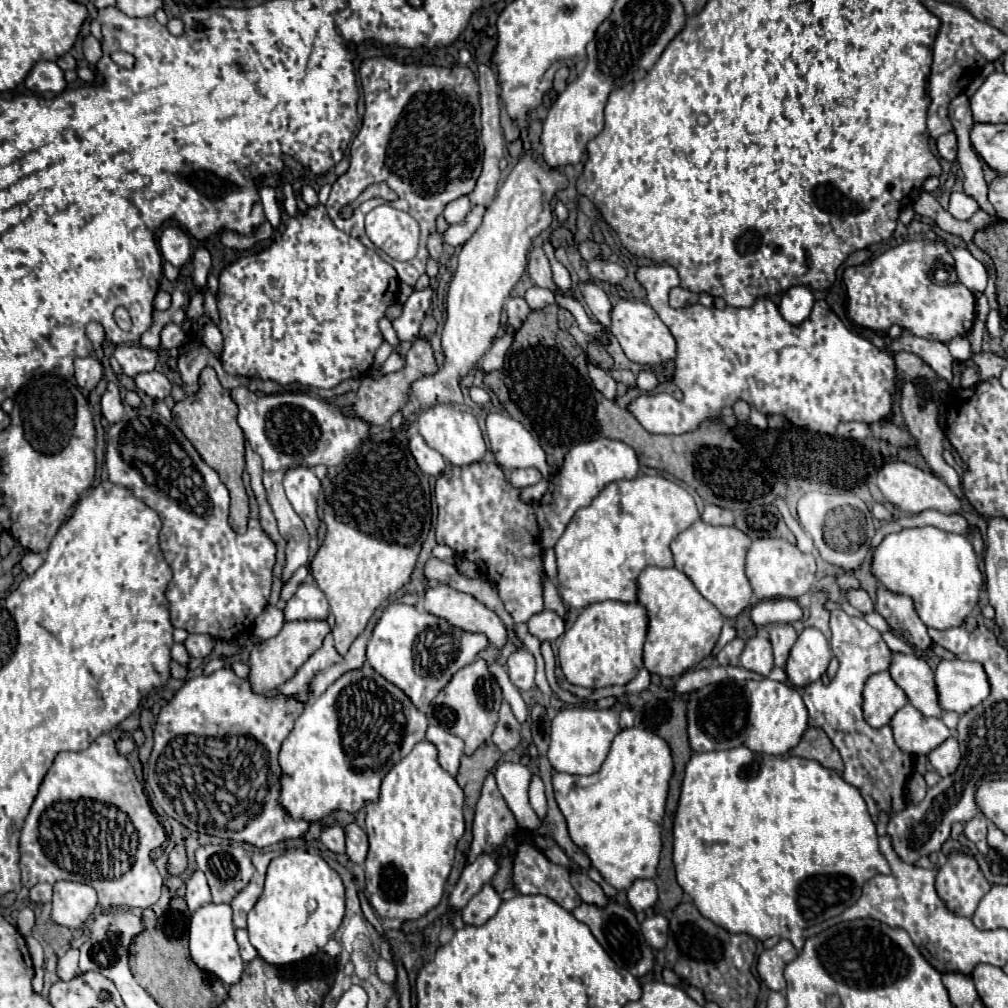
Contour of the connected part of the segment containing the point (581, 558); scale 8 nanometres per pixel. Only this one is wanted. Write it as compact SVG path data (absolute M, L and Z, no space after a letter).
M661 475L607 485L589 507L575 513L555 545L557 591L569 609L599 601L637 601L637 575L647 565L673 567L669 543L699 519L693 497Z

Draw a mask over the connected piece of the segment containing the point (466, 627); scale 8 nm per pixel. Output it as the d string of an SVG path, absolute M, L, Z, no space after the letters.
M437 585L437 587L429 587L425 593L425 601L423 601L423 609L431 615L437 615L441 619L445 619L449 625L461 629L461 631L469 631L469 633L483 633L489 639L489 645L493 645L495 649L503 649L507 643L507 629L501 623L501 619L497 617L495 611L487 609L479 599L475 599L469 593L461 593L449 585Z

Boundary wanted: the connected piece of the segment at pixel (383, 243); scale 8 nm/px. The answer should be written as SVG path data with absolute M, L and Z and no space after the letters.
M379 205L365 217L365 229L373 245L397 261L409 261L417 253L419 224L405 211Z

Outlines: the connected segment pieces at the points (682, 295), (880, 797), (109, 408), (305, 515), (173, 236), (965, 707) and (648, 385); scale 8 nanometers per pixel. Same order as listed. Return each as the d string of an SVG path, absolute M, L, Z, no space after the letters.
M675 287L669 293L669 303L671 303L673 309L681 309L681 307L687 307L687 305L697 303L697 295L693 295L691 291L687 291L683 287Z
M841 609L831 611L831 631L831 649L839 659L839 669L829 685L815 681L805 687L803 701L809 709L809 727L819 727L829 735L831 743L841 753L845 763L843 779L859 789L869 807L871 819L877 823L877 815L881 811L893 817L897 811L903 811L907 807L905 781L913 771L913 757L895 745L891 727L885 725L881 729L871 729L861 711L863 685L869 675L885 671L889 667L891 651L881 639L881 633L873 629L863 617L849 617Z
M107 383L107 391L105 391L103 397L101 397L101 411L103 411L103 417L105 417L109 423L117 423L117 421L123 417L125 405L123 405L123 401L121 401L119 387L117 387L115 383Z
M293 467L285 473L283 487L295 513L305 521L311 537L315 537L319 531L317 497L321 493L321 481L309 467Z
M167 227L159 237L159 249L165 261L181 268L191 259L191 241L181 227Z
M941 661L935 669L935 687L943 711L965 713L989 695L987 675L981 663Z
M641 371L637 375L637 387L643 391L643 393L651 393L655 387L659 385L657 381L657 375L653 371Z

